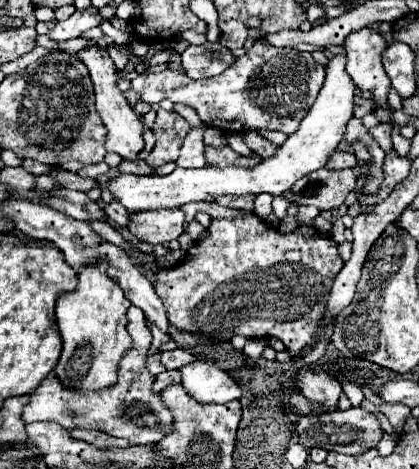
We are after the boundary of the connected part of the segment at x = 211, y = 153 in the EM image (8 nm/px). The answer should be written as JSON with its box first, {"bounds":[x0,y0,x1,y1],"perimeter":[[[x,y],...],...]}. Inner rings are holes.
{"bounds":[204,145,258,167],"perimeter":[[[206,145],[204,147],[204,157],[206,157],[206,165],[208,167],[254,167],[258,163],[258,157],[244,157],[236,151],[232,151],[230,145],[222,145],[222,147],[212,147]]]}

